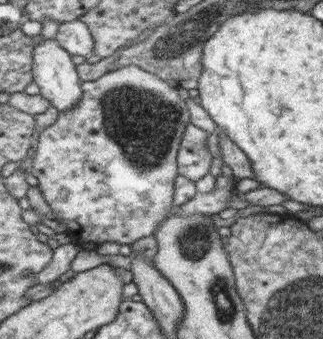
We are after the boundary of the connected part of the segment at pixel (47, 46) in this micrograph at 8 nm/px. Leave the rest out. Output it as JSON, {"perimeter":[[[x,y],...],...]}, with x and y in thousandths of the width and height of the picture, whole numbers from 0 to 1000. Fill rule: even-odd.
{"perimeter":[[[136,115],[105,136],[99,227],[127,263],[124,283],[146,289],[186,333],[226,324],[260,283],[257,242],[238,221],[235,192],[170,115]]]}

